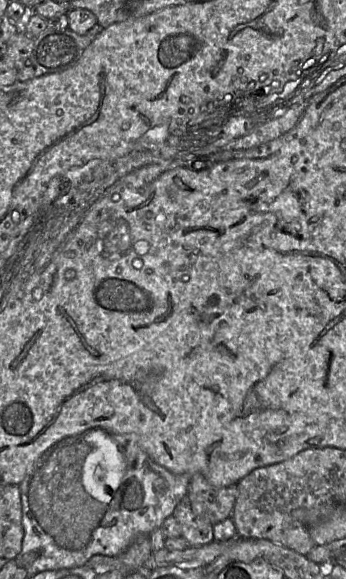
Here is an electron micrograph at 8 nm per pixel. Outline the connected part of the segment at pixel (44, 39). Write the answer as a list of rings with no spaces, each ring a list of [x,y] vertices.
[[[97,23],[86,34],[79,35],[69,28],[46,28],[34,38],[34,49],[24,66],[18,70],[18,81],[58,73],[69,69],[102,31]]]

